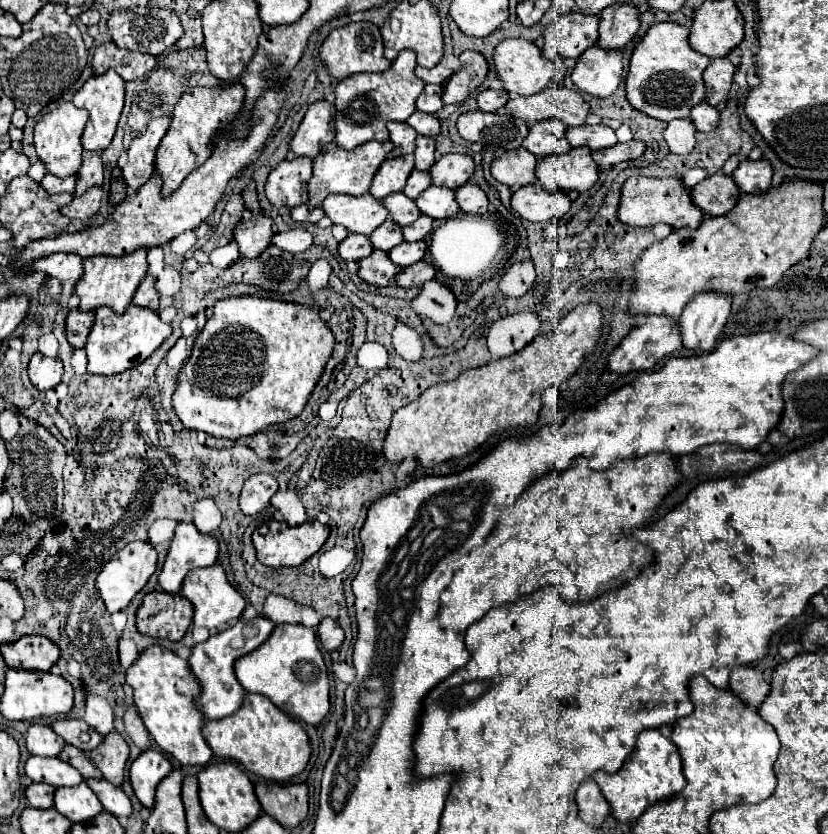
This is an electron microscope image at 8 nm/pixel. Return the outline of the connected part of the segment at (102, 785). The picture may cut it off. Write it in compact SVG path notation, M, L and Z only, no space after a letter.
M93 778L87 780L87 786L95 792L99 802L103 804L105 812L109 812L109 814L113 814L117 818L131 816L131 812L133 812L131 800L127 798L127 794L121 788L113 786L107 780L93 780Z

